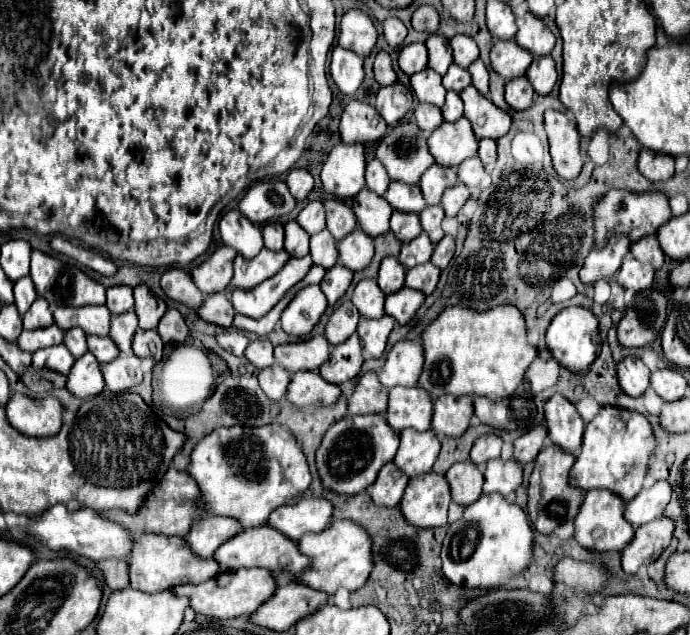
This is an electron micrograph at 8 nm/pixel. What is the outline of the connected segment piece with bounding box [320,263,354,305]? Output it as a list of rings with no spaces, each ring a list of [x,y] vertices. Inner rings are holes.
[[[340,263],[326,271],[326,277],[320,283],[320,287],[322,287],[324,295],[328,297],[330,305],[334,305],[348,291],[348,287],[352,283],[352,277],[354,277],[354,273],[348,267],[342,267]]]

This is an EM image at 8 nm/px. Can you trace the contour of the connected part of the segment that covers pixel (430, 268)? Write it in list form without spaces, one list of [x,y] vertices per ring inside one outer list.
[[[424,263],[420,267],[406,271],[406,287],[418,289],[424,295],[430,295],[438,285],[438,277],[440,277],[440,269],[432,263]]]

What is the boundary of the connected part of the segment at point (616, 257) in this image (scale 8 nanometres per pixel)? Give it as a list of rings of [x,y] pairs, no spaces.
[[[612,235],[604,247],[594,247],[584,261],[580,279],[584,283],[594,283],[598,279],[610,279],[622,265],[622,259],[630,251],[628,235]]]

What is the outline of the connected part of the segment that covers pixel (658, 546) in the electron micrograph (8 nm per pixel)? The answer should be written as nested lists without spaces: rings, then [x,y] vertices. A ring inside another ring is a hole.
[[[664,515],[652,523],[646,523],[644,527],[638,527],[632,543],[622,553],[622,569],[626,573],[636,573],[642,565],[650,565],[652,561],[656,561],[670,545],[674,529],[674,519]]]

